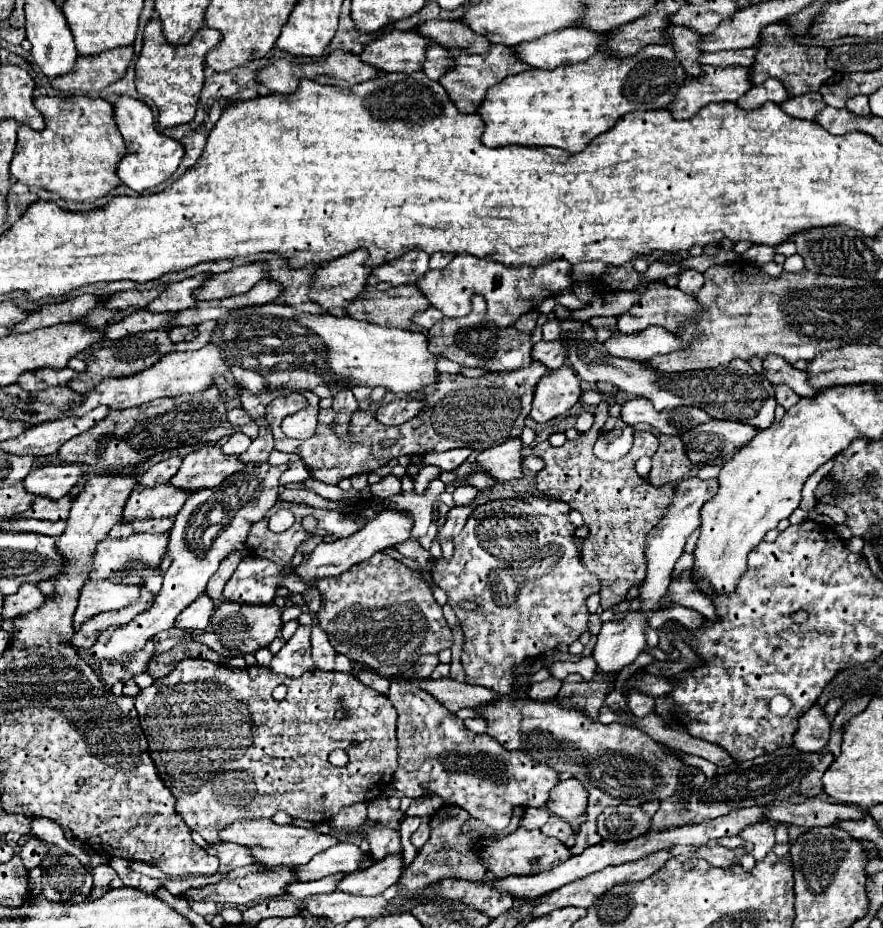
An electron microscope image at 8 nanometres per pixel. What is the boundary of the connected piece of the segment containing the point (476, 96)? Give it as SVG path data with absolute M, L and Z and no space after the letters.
M491 46L489 52L485 54L465 54L463 50L449 50L451 58L453 58L453 68L449 68L443 78L439 78L439 84L447 90L449 100L463 112L463 114L473 114L479 104L483 102L487 90L501 82L507 76L513 76L517 72L527 70L529 66L523 66L523 62L519 62L513 54L513 48L507 46Z

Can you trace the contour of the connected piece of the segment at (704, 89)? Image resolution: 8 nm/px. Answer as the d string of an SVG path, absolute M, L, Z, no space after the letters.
M703 66L703 74L699 78L687 78L667 106L671 116L675 120L687 120L695 116L703 106L711 102L737 102L747 90L751 88L751 78L749 78L749 68L743 66L729 66L729 68L717 68L717 66Z

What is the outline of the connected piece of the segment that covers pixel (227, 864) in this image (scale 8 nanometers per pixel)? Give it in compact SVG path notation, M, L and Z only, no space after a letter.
M227 842L207 844L205 852L211 856L217 856L221 860L221 868L225 872L231 872L233 868L239 868L239 866L249 866L255 862L255 858L251 858L251 854L247 854L247 850L243 850L243 846L235 846L235 844L227 844Z

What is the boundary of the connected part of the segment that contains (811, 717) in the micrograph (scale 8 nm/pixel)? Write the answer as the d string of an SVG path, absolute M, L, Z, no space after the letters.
M813 704L801 718L799 718L799 730L795 734L795 748L803 752L817 752L823 750L829 742L829 726L823 708L819 704Z

